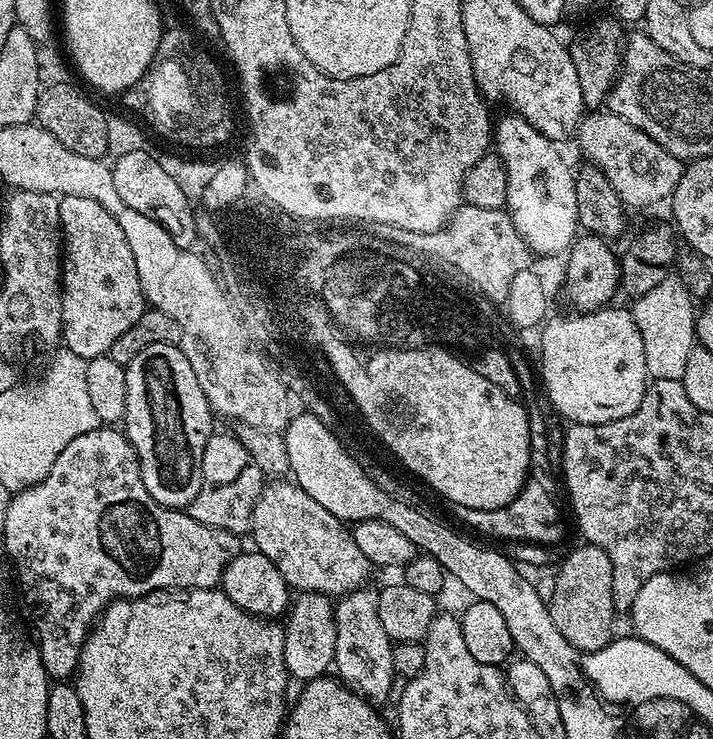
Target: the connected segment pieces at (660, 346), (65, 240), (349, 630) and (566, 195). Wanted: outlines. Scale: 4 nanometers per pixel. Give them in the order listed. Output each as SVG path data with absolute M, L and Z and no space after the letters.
M673 274L666 277L650 294L635 297L630 311L638 326L638 334L642 334L642 350L646 350L646 366L652 380L683 381L686 370L686 358L690 358L690 350L697 347L696 314L692 308L693 293Z
M63 197L60 201L60 227L62 229L62 322L64 323L62 344L67 351L90 361L96 356L106 356L110 346L114 346L114 342L122 334L126 334L126 330L130 330L130 326L134 326L134 322L138 322L140 315L146 311L144 291L138 282L138 266L134 266L134 254L130 254L130 242L126 242L126 234L122 234L122 226L118 226L116 219L102 205L90 198Z
M368 587L355 588L335 601L337 641L334 643L334 672L353 692L369 702L377 702L386 699L392 692L392 680L396 676L392 657L394 642L378 618L380 593L375 587Z
M507 114L494 124L494 148L506 170L506 211L514 222L518 234L526 246L537 257L555 256L571 249L578 236L578 204L576 202L576 177L573 169L568 169L566 161L560 157L557 145L546 134L534 130L526 118Z

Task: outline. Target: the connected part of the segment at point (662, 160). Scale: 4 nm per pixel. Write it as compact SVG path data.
M607 110L589 111L576 129L574 140L580 143L583 159L606 174L610 186L614 186L618 198L629 209L667 201L684 173L685 165L670 150Z

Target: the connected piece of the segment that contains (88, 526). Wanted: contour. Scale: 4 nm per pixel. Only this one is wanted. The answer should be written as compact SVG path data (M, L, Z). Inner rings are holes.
M101 426L86 434L78 434L78 438L74 438L74 442L70 442L70 446L66 446L66 450L58 454L58 458L54 458L54 466L50 466L46 478L42 478L37 484L31 484L28 488L19 489L13 496L16 497L9 502L8 509L4 512L4 548L8 551L13 566L16 567L16 576L20 579L24 600L28 603L29 610L32 611L32 624L36 627L36 632L34 631L36 649L40 651L40 657L49 677L60 682L67 681L75 673L80 661L80 647L84 644L88 633L92 631L92 626L96 623L100 613L113 600L147 596L150 592L165 590L215 588L219 585L228 563L242 551L241 537L233 532L218 530L214 526L202 526L202 522L194 522L194 518L190 518L187 511L167 508L154 502L154 498L150 498L150 490L146 490L146 482L142 482L138 454L128 441L128 437L116 426Z

